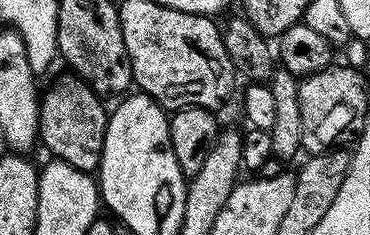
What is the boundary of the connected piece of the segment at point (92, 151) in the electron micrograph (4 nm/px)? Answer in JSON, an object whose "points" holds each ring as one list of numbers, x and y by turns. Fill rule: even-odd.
{"points":[[74,73,66,74,47,92,42,92,38,142,51,159,65,161,73,165,73,169,95,173,103,156,109,111,103,108,104,100,89,84]]}

